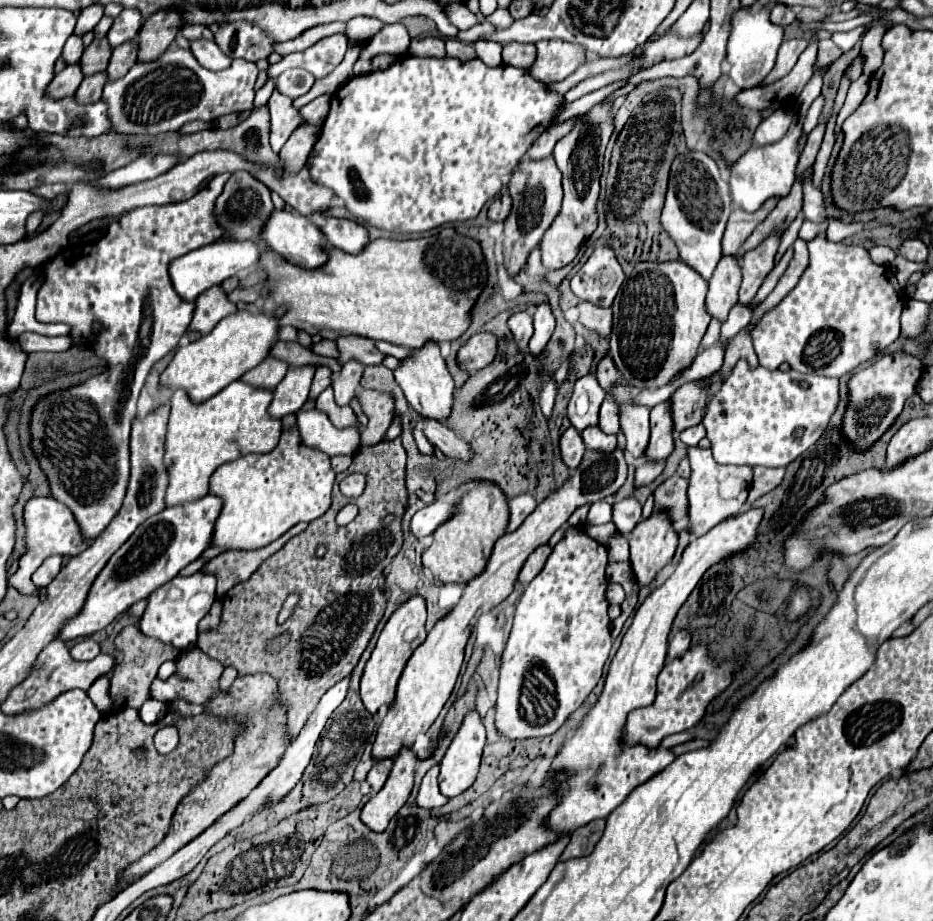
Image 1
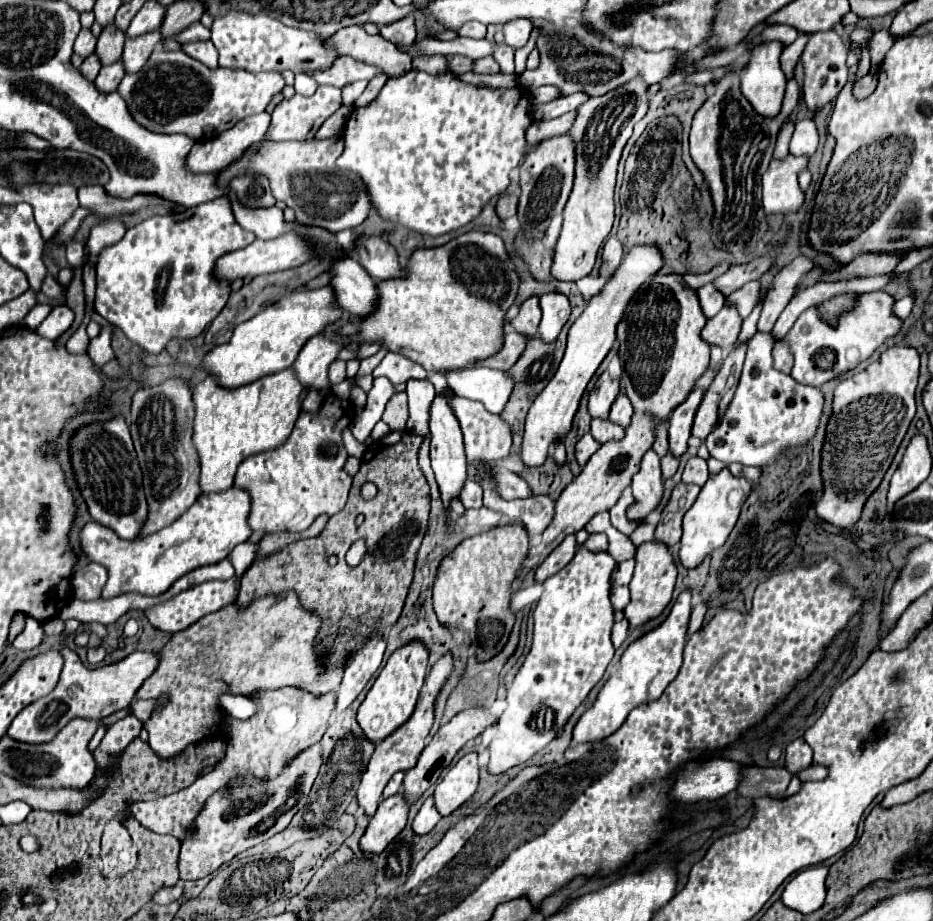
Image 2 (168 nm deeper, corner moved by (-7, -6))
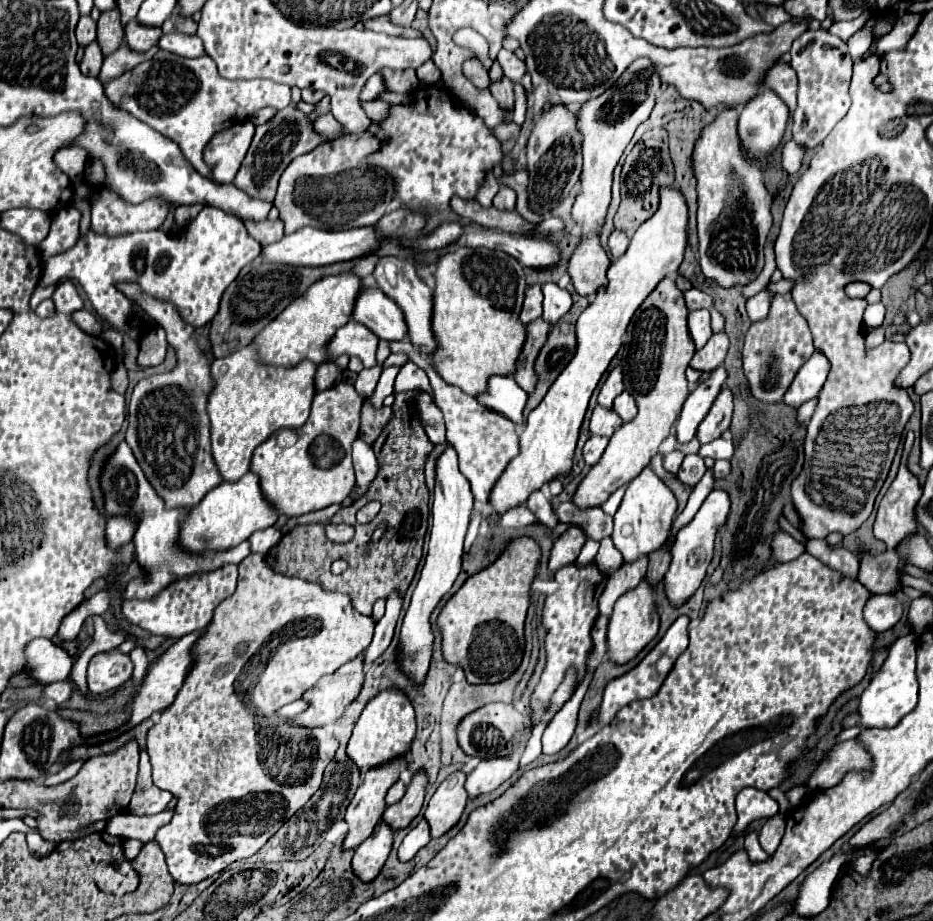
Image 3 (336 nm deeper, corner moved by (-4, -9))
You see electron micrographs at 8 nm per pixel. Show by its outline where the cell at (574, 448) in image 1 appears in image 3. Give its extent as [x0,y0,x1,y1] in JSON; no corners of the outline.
[583,437,609,465]

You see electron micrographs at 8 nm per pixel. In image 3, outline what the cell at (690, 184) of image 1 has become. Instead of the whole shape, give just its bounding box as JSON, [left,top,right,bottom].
[689,309,711,349]

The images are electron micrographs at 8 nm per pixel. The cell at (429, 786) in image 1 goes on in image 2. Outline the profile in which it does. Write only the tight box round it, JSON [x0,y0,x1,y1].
[412,796,442,834]

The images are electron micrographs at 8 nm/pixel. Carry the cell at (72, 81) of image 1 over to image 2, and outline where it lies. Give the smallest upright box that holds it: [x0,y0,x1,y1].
[80,54,100,82]

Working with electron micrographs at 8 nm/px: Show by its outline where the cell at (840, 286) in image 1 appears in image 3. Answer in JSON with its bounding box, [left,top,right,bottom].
[785,353,829,409]

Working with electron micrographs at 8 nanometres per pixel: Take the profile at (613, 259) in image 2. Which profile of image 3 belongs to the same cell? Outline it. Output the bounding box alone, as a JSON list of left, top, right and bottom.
[609,229,629,259]

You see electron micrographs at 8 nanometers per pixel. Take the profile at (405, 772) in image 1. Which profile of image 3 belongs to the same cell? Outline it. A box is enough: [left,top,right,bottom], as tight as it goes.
[351,821,393,883]

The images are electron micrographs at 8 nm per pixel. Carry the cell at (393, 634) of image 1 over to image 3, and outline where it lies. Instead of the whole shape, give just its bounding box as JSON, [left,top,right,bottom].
[347,689,415,773]

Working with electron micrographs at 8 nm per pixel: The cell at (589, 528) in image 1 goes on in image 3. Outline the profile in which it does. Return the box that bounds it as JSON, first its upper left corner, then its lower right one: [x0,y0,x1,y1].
[595,539,623,575]

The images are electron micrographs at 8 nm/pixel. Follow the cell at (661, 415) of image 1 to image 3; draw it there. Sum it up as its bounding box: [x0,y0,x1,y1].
[677,365,727,443]

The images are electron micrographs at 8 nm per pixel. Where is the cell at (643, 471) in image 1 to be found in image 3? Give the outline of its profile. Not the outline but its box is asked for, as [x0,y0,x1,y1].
[663,451,683,473]

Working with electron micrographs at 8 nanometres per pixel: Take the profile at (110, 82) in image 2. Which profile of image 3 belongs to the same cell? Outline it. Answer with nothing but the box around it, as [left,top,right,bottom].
[99,43,159,81]

